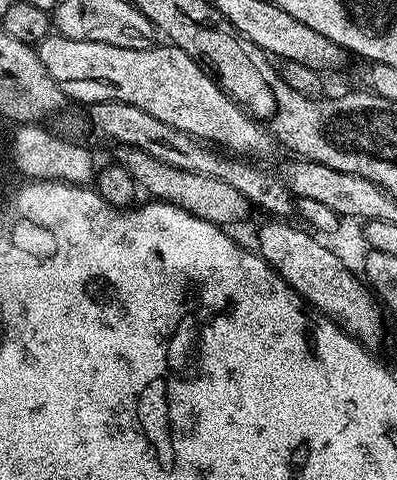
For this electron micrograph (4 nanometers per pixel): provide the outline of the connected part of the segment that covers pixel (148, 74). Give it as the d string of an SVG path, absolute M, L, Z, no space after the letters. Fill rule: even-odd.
M50 33L37 44L36 50L44 69L48 69L67 100L79 99L83 105L108 101L136 105L136 109L144 109L156 121L164 121L164 125L193 135L223 152L238 157L272 154L276 140L265 126L242 110L201 63L179 47L165 46L128 49L99 41L69 40Z

